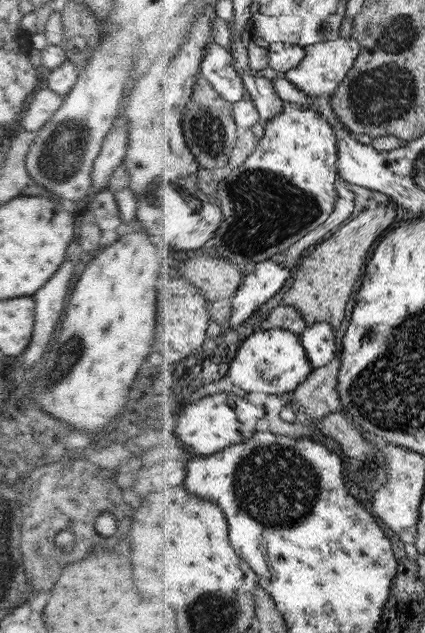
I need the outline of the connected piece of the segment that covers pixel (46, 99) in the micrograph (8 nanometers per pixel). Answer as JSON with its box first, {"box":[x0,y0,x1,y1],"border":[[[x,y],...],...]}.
{"box":[20,87,63,133],"border":[[[49,87],[37,89],[29,98],[20,122],[25,130],[38,133],[62,105],[63,98]]]}

